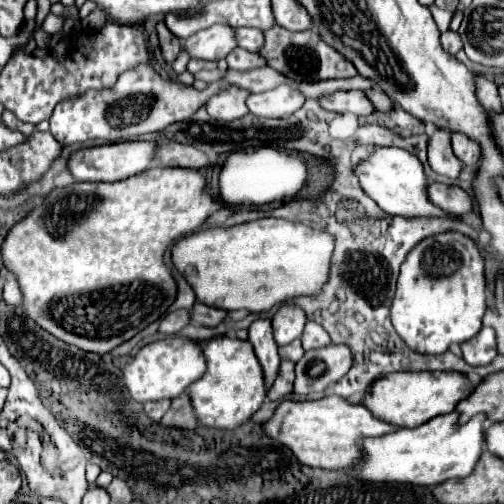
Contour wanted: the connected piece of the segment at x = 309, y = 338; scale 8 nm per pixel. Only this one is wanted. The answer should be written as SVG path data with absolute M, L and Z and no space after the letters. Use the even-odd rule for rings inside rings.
M309 322L309 324L305 326L305 330L303 330L301 342L303 342L303 350L315 350L315 348L327 346L327 344L331 342L331 338L329 338L327 332L323 330L323 326Z

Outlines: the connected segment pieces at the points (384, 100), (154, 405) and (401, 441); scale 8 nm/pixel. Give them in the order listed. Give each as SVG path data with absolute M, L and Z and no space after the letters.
M367 90L367 96L369 96L369 100L375 104L375 108L379 108L381 112L385 112L385 110L391 110L391 108L393 108L391 98L389 98L389 96L385 96L381 90Z
M159 400L159 402L147 402L145 404L145 414L153 420L153 422L159 422L161 416L171 408L171 400Z
M451 412L435 416L417 428L399 428L397 432L379 438L365 438L365 458L351 468L349 474L373 482L379 480L419 486L435 486L451 478L465 478L475 470L475 464L485 450L485 426L485 414L477 414L469 422L459 424L459 412Z

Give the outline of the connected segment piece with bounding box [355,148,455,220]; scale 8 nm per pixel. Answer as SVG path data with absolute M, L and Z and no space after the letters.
M375 148L375 154L365 158L357 168L355 174L369 198L373 198L381 210L391 216L405 216L405 218L447 218L455 220L455 216L445 214L439 206L429 200L427 194L427 176L423 172L423 164L417 156L401 148Z

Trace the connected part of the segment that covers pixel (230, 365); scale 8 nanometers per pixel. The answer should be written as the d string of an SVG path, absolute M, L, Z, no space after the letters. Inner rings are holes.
M235 336L211 338L203 346L203 356L207 360L207 372L187 390L195 418L205 428L235 430L247 422L265 400L263 370L257 356L247 340L239 340Z

